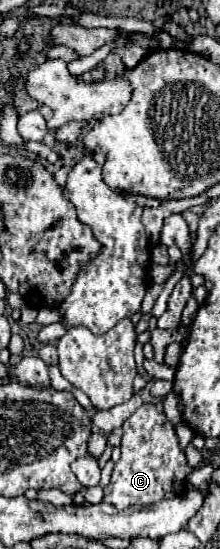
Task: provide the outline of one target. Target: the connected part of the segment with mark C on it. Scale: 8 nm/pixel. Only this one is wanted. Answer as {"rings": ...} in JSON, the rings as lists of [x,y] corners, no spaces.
{"rings":[[[152,403],[142,405],[130,419],[124,421],[122,431],[122,455],[114,465],[108,487],[104,489],[104,501],[118,509],[126,509],[136,503],[148,505],[182,493],[186,475],[192,471],[192,467],[186,463],[186,455],[180,449],[174,427],[166,419],[166,415],[158,413]]]}

